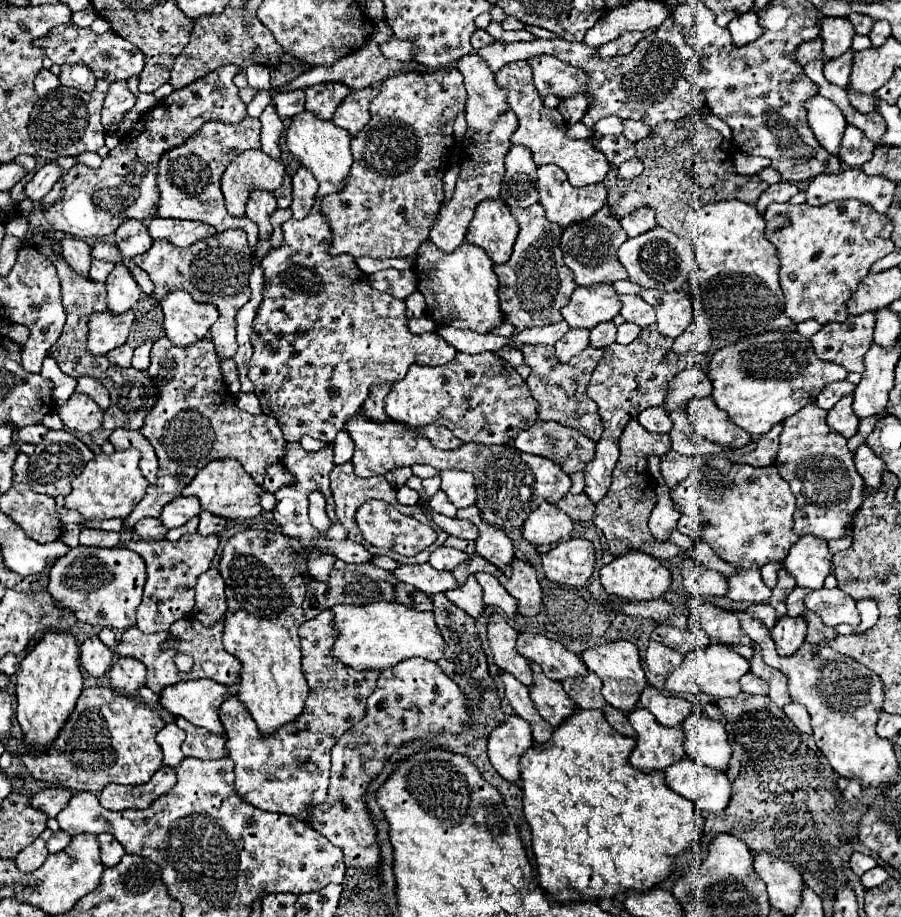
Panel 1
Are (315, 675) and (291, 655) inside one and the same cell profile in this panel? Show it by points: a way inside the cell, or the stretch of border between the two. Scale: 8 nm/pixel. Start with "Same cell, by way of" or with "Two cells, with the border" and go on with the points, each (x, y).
Two cells, with the border (302, 713), (310, 687), (302, 670), (303, 656), (299, 629), (307, 619)

